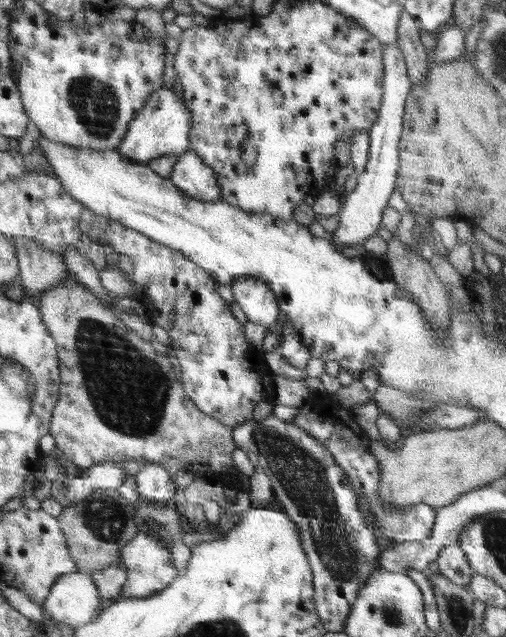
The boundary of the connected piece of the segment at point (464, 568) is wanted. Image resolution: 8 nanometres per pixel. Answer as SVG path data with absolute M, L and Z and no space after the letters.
M448 545L440 551L433 567L452 583L466 587L475 571L469 566L466 554L458 545Z

